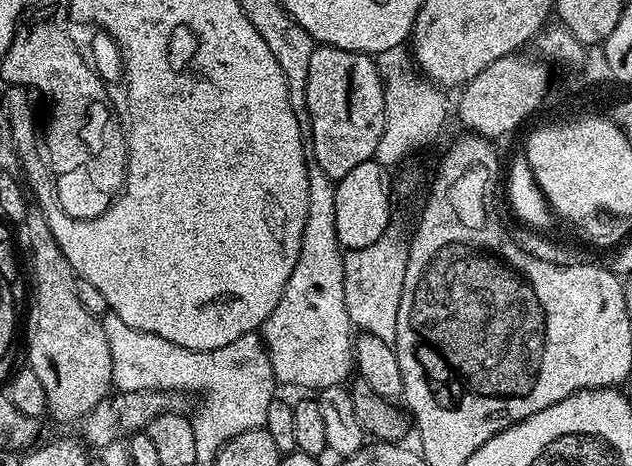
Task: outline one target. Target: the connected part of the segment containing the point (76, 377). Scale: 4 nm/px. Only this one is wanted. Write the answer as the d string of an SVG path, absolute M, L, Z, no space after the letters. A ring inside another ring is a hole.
M34 207L27 213L24 222L26 245L30 248L30 285L34 288L34 302L30 305L30 322L26 325L26 357L28 367L36 373L47 396L49 416L58 421L81 422L101 401L105 401L114 385L112 375L112 355L108 355L108 339L104 339L104 327L101 320L88 312L74 286L76 274L74 268L64 259L48 219L44 219L42 210Z

